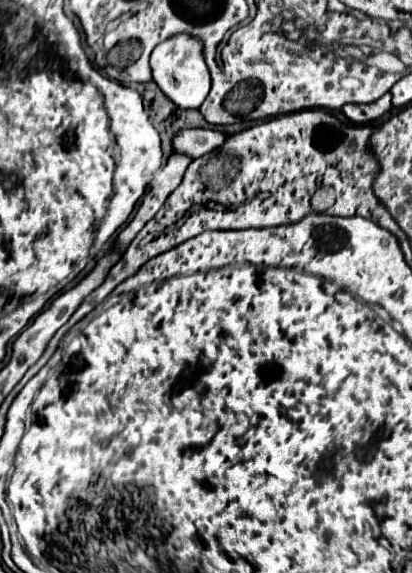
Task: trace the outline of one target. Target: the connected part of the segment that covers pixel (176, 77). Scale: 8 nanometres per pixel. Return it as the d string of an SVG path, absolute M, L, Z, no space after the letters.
M175 35L163 43L159 43L151 53L151 77L157 87L165 93L169 101L173 101L179 109L199 109L205 101L211 77L207 73L207 65L203 61L203 45L199 39L189 35Z

